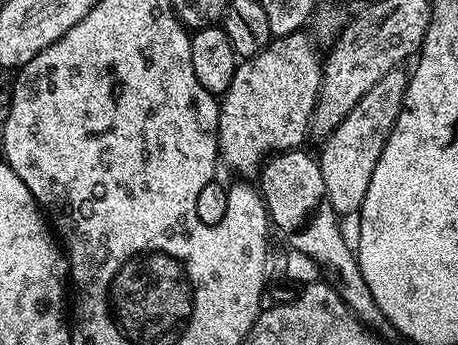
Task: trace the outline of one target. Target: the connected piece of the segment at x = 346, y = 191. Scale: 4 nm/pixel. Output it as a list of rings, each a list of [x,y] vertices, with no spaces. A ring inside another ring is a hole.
[[[397,69],[386,73],[378,85],[370,88],[370,93],[346,113],[346,117],[327,139],[318,154],[318,162],[322,169],[322,181],[326,185],[324,194],[327,206],[335,211],[337,216],[355,216],[366,197],[366,189],[370,189],[370,177],[374,177],[374,165],[378,165],[378,157],[382,157],[382,149],[394,129],[394,121],[404,104],[404,94],[408,84],[409,72]]]

